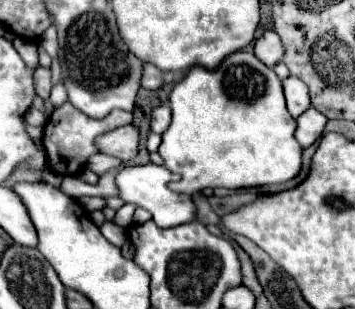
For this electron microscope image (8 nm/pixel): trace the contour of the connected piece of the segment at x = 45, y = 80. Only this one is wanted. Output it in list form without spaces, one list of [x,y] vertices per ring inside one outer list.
[[[36,68],[36,72],[34,72],[34,88],[36,88],[36,94],[38,94],[42,100],[48,100],[50,88],[52,88],[50,70],[46,70],[46,68]]]

